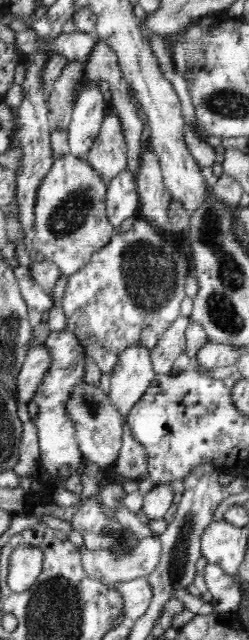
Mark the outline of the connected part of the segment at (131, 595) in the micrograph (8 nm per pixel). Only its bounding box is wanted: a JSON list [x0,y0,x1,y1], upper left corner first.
[117,578,153,624]

